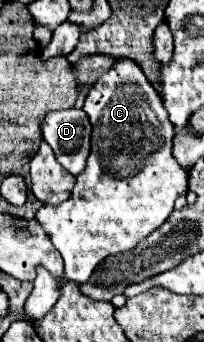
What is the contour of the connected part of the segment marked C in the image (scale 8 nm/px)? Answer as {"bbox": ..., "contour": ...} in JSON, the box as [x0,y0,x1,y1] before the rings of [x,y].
{"bbox":[25,58,187,320],"contour":[[[117,58],[113,68],[89,90],[83,108],[93,126],[87,166],[77,176],[69,200],[37,212],[39,224],[65,260],[65,272],[57,280],[46,269],[37,268],[33,292],[25,304],[31,320],[41,320],[55,306],[61,284],[83,284],[105,256],[127,252],[157,230],[173,212],[175,198],[187,192],[187,172],[171,154],[173,124],[137,62]]]}

